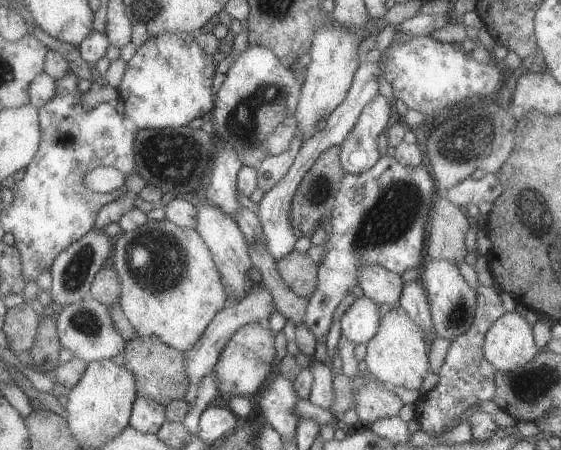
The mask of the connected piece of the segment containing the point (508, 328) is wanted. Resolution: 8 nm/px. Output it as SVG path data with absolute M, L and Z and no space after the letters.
M519 309L499 316L484 335L483 356L497 371L508 372L530 362L539 351L533 341L531 316Z

